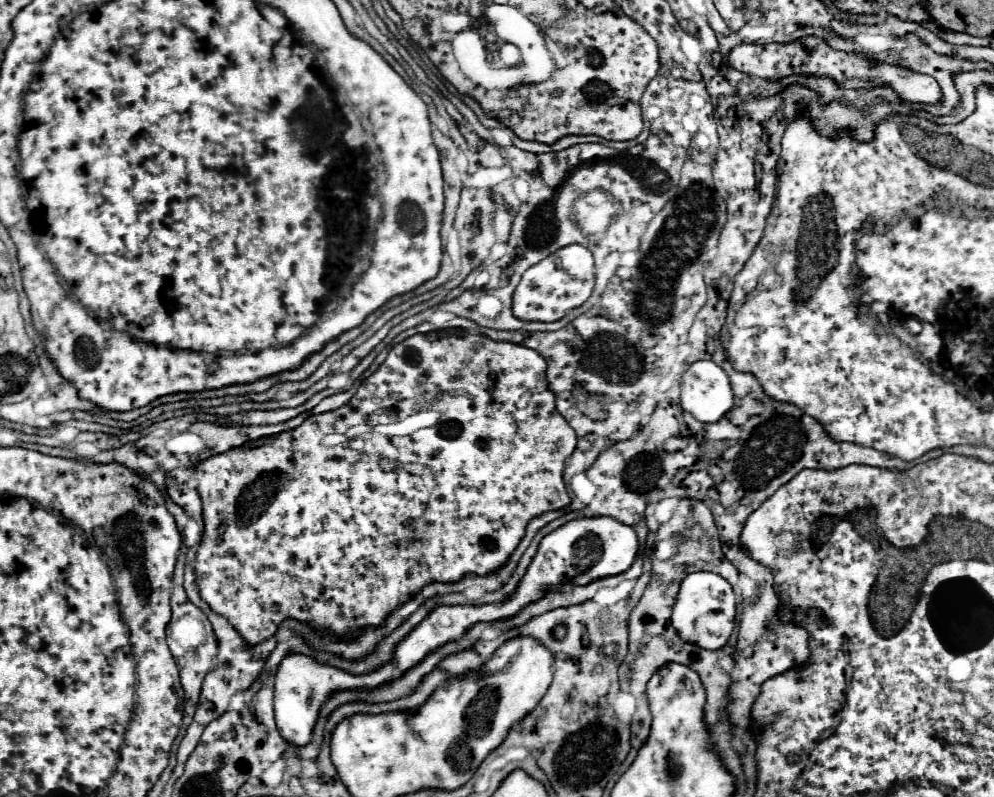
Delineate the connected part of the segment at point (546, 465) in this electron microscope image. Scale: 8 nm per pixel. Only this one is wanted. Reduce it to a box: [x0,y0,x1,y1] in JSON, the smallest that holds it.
[195,333,577,645]

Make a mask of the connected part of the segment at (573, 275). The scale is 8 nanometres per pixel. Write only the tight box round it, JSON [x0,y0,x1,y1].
[513,245,595,321]

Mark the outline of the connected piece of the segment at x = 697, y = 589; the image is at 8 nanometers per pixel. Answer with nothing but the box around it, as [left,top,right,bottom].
[671,571,737,651]

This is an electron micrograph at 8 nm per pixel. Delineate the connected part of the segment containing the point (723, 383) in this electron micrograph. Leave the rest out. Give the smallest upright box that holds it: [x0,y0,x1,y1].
[681,361,733,421]

